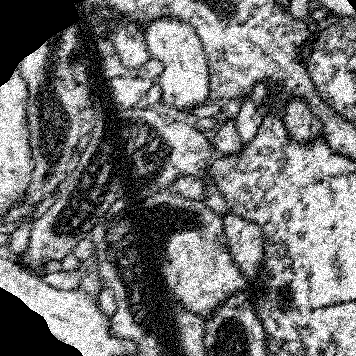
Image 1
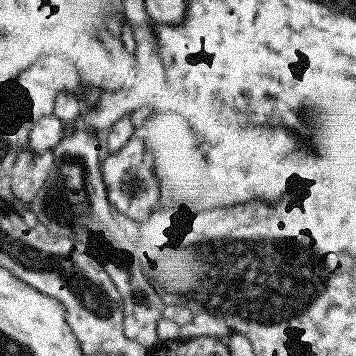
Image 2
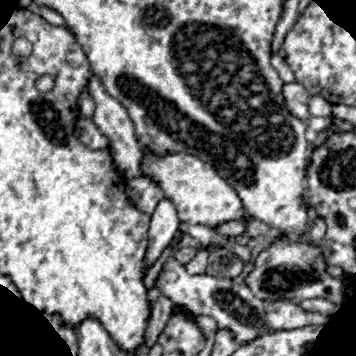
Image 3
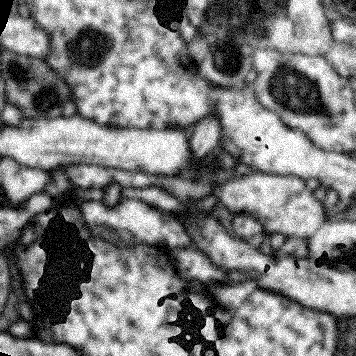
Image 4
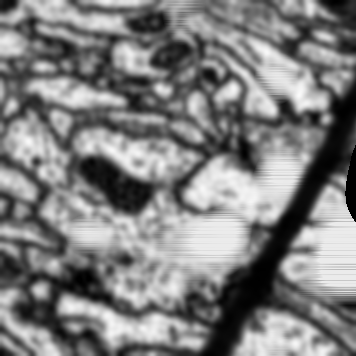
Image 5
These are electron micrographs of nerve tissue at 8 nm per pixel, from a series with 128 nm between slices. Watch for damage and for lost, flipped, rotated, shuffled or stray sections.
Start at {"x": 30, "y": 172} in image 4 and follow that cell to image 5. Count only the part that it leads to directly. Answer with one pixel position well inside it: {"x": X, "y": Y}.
{"x": 0, "y": 262}

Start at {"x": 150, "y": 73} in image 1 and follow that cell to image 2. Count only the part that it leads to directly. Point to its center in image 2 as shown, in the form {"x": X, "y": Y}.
{"x": 65, "y": 108}

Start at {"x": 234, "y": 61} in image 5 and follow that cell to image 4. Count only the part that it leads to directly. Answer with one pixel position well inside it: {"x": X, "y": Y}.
{"x": 308, "y": 96}

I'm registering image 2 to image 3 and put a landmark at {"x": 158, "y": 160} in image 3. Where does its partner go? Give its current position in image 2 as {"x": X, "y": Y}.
{"x": 237, "y": 171}

